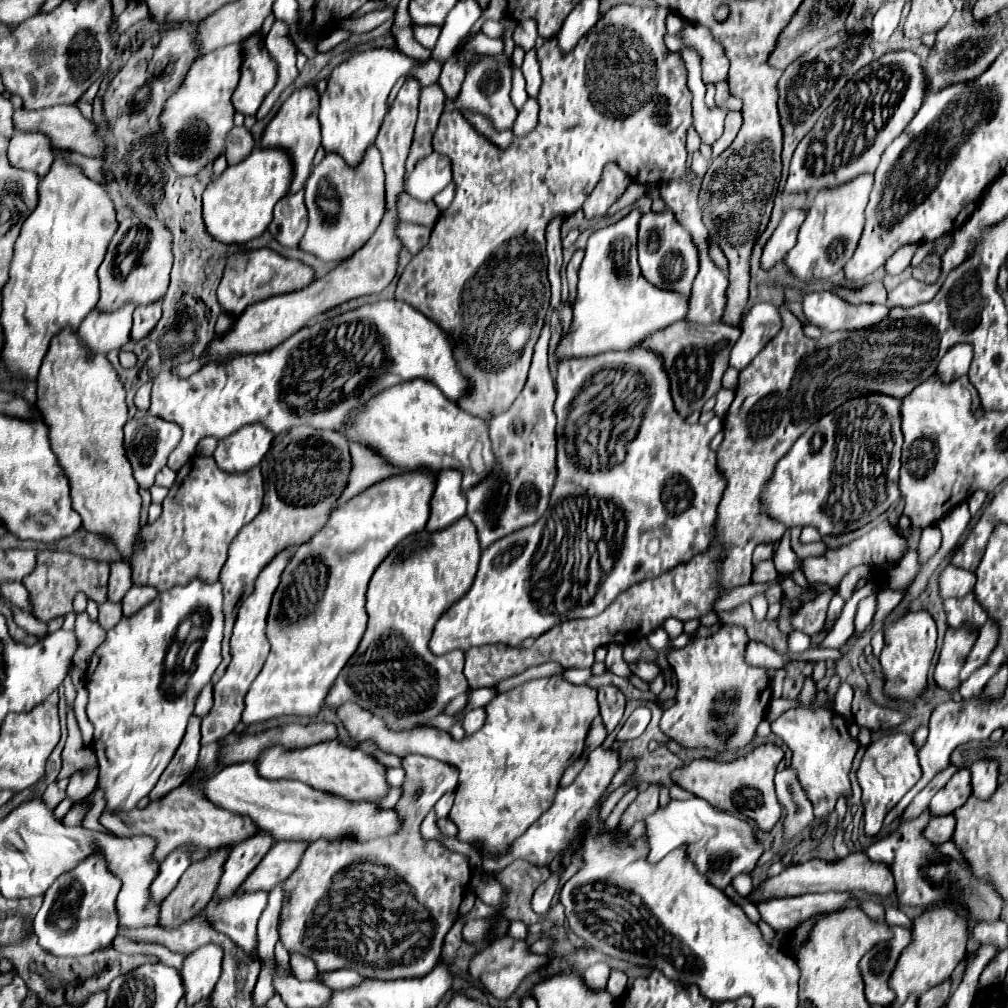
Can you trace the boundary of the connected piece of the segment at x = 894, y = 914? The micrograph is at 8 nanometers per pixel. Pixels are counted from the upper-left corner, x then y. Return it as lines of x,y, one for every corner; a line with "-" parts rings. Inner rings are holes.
887,906
885,908
885,920
890,926
901,926
911,929
912,921
897,907

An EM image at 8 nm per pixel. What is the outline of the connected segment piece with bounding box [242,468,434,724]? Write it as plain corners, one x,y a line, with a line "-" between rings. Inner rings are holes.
416,468
366,488
338,508
318,534
298,546
272,598
268,614
268,642
272,648
262,672
246,694
246,708
242,714
244,724
264,722
276,716
314,716
320,712
330,686
358,648
366,630
368,614
364,602
374,570
406,536
424,530
428,522
430,498
434,492
434,476
430,472
432,470
428,468

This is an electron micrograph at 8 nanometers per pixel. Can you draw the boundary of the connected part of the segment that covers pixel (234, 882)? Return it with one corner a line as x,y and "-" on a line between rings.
258,830
258,836
250,836
250,840
242,840
238,848
232,848
230,858
224,864
224,874
218,884
216,896
218,898
234,896
236,888
258,866
258,862
262,860
262,856
266,856
272,844
274,844
274,838
268,832

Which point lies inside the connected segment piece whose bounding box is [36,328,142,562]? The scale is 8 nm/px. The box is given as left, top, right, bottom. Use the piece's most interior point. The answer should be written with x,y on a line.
83,403

